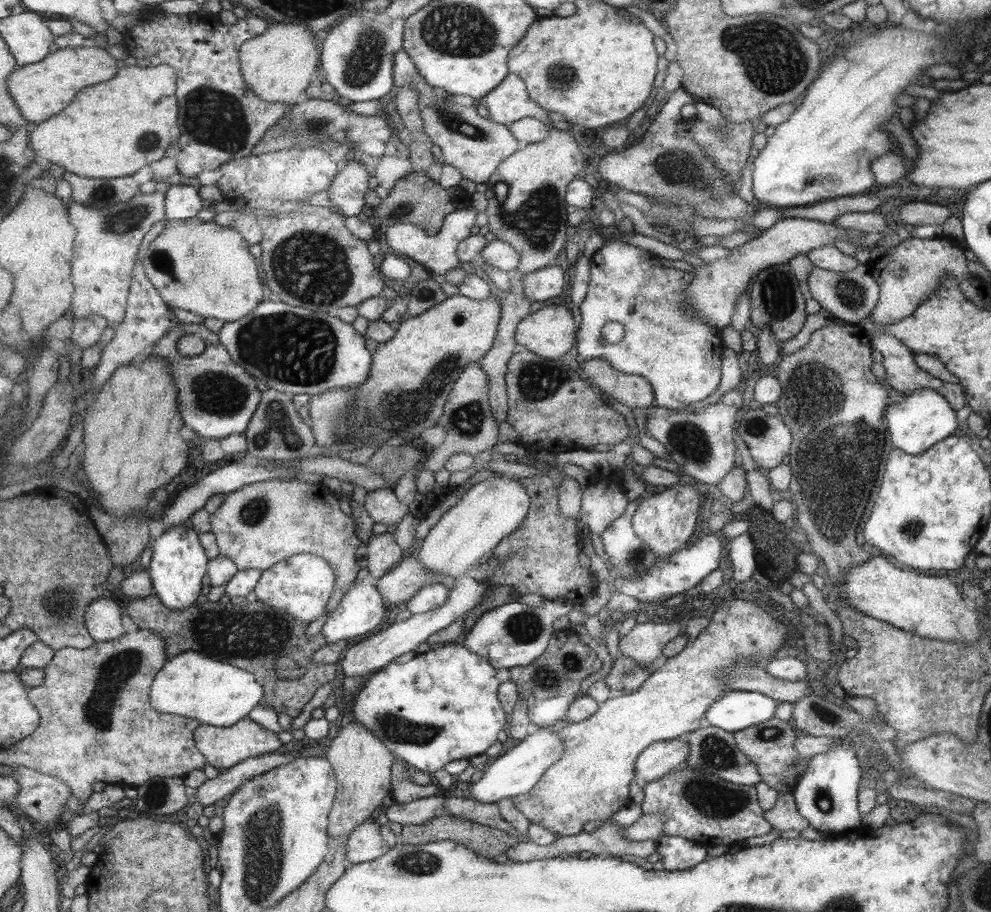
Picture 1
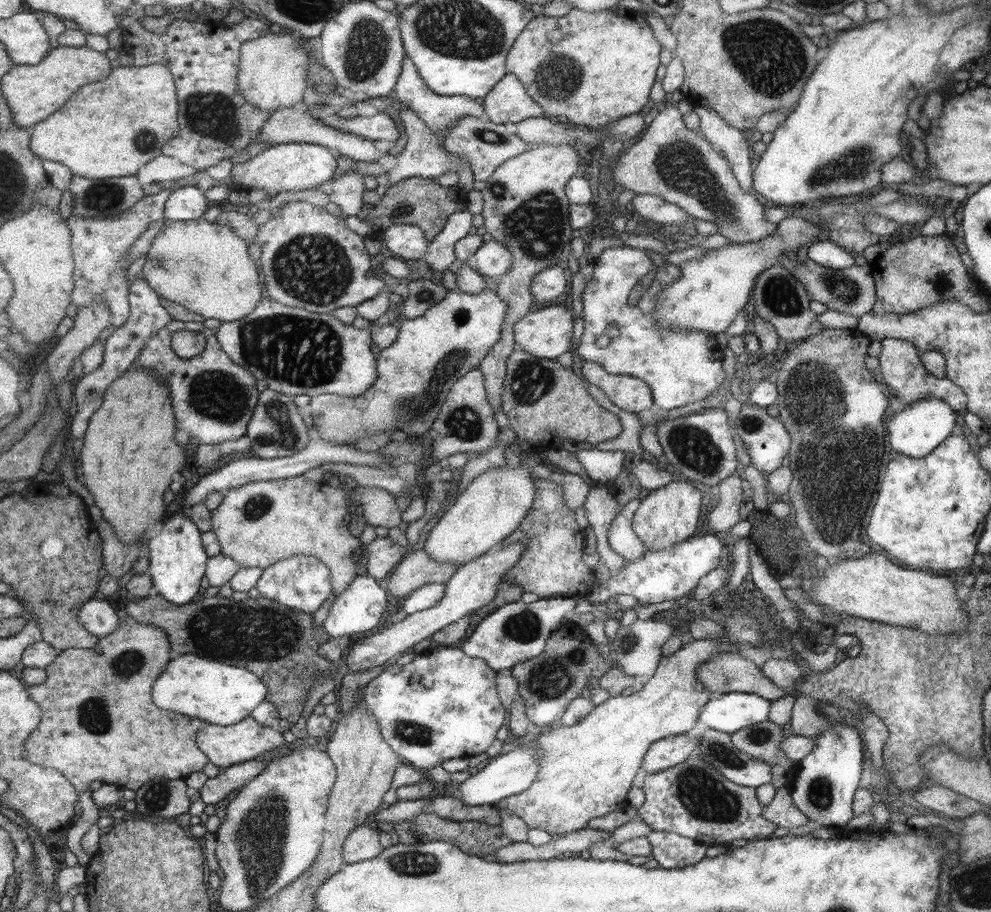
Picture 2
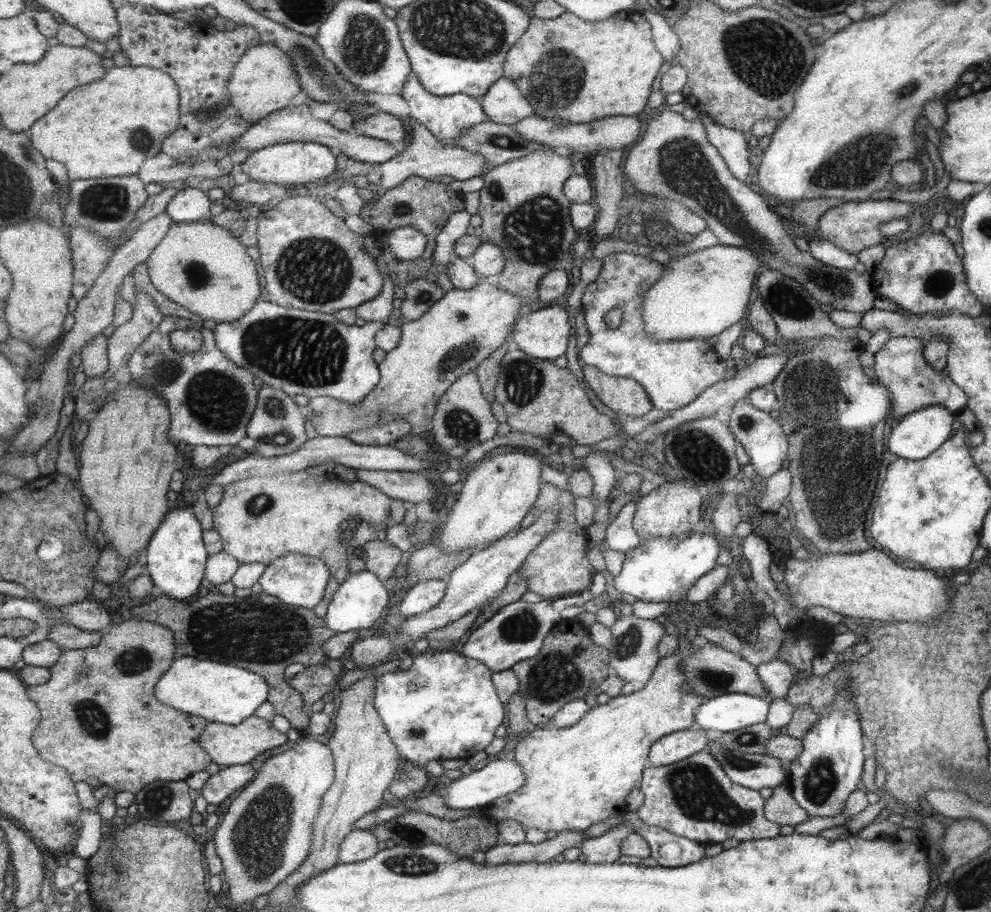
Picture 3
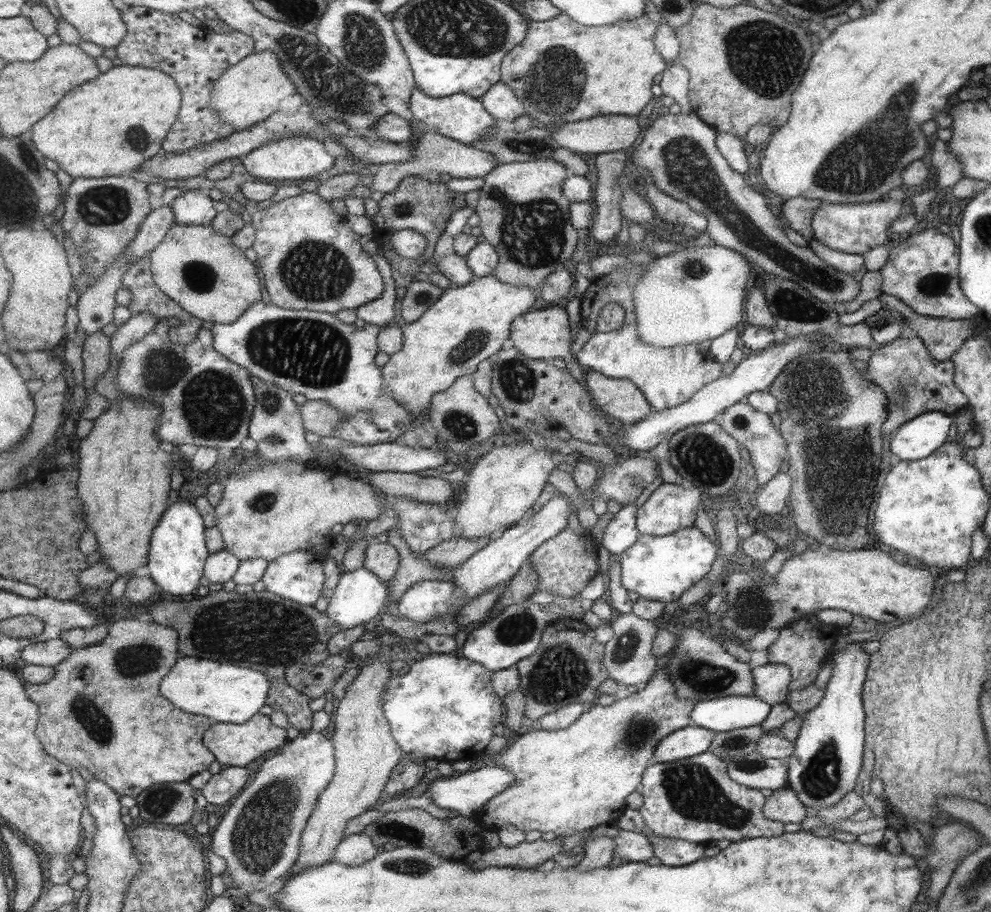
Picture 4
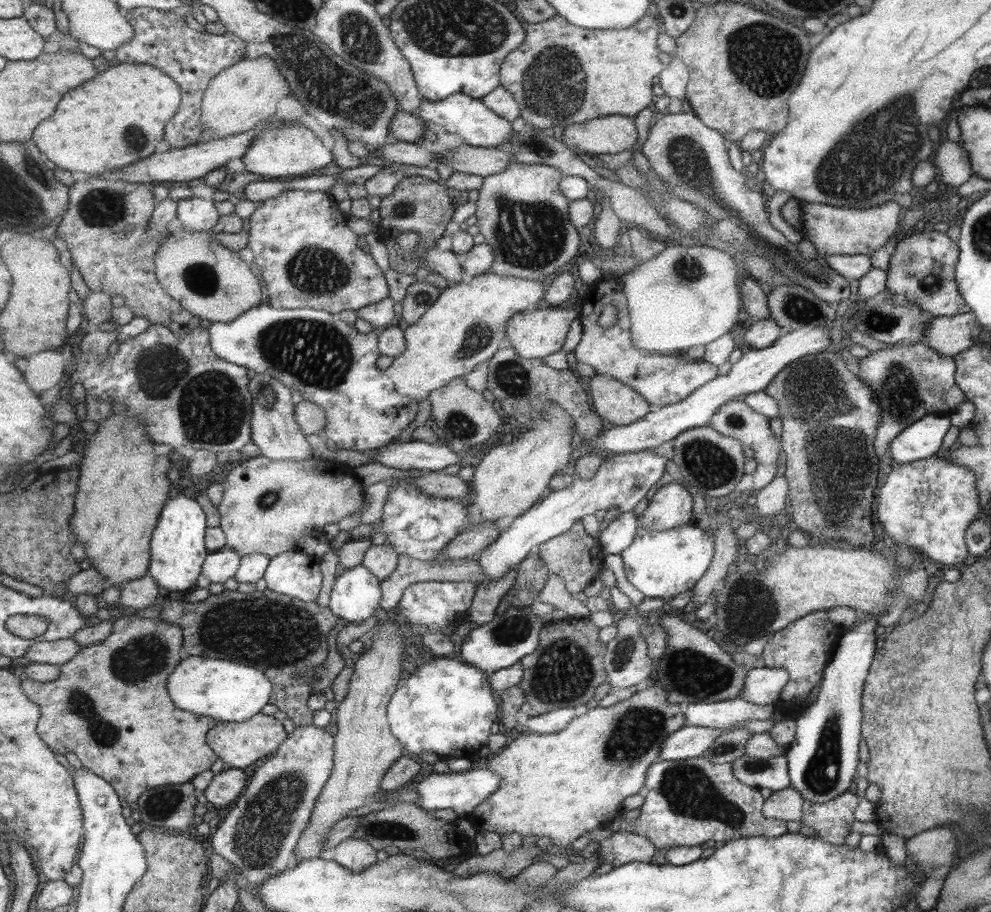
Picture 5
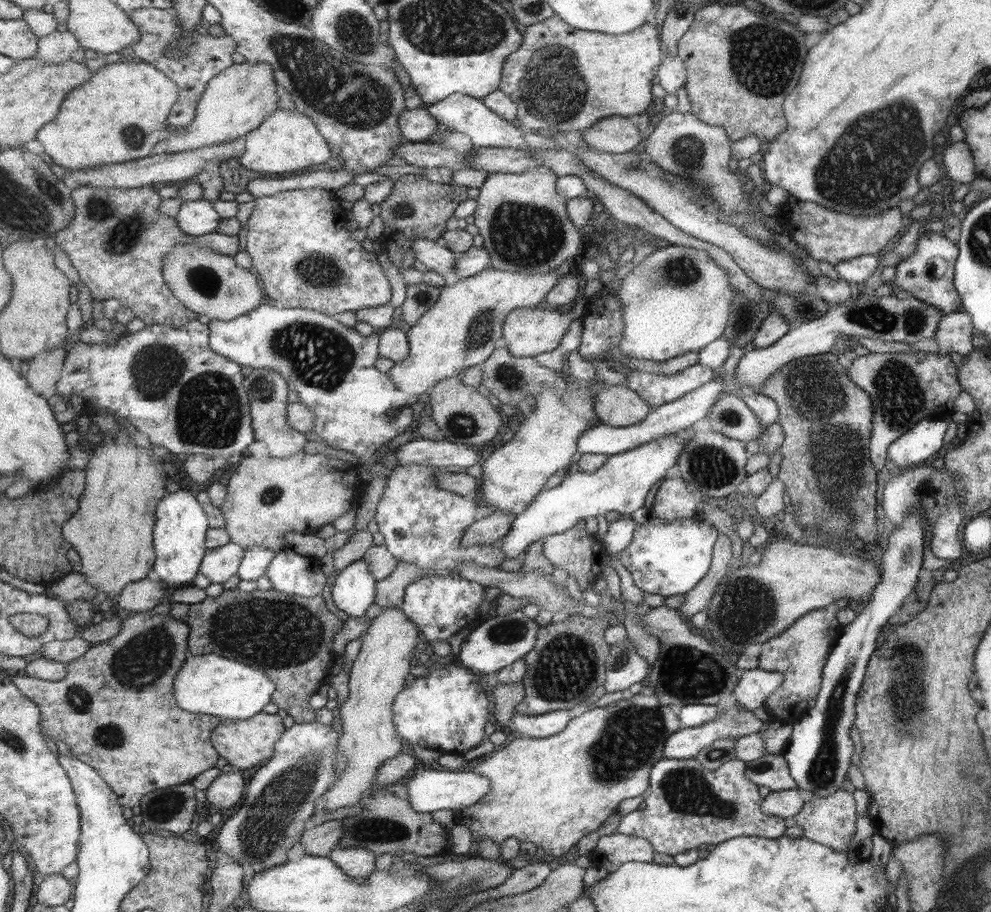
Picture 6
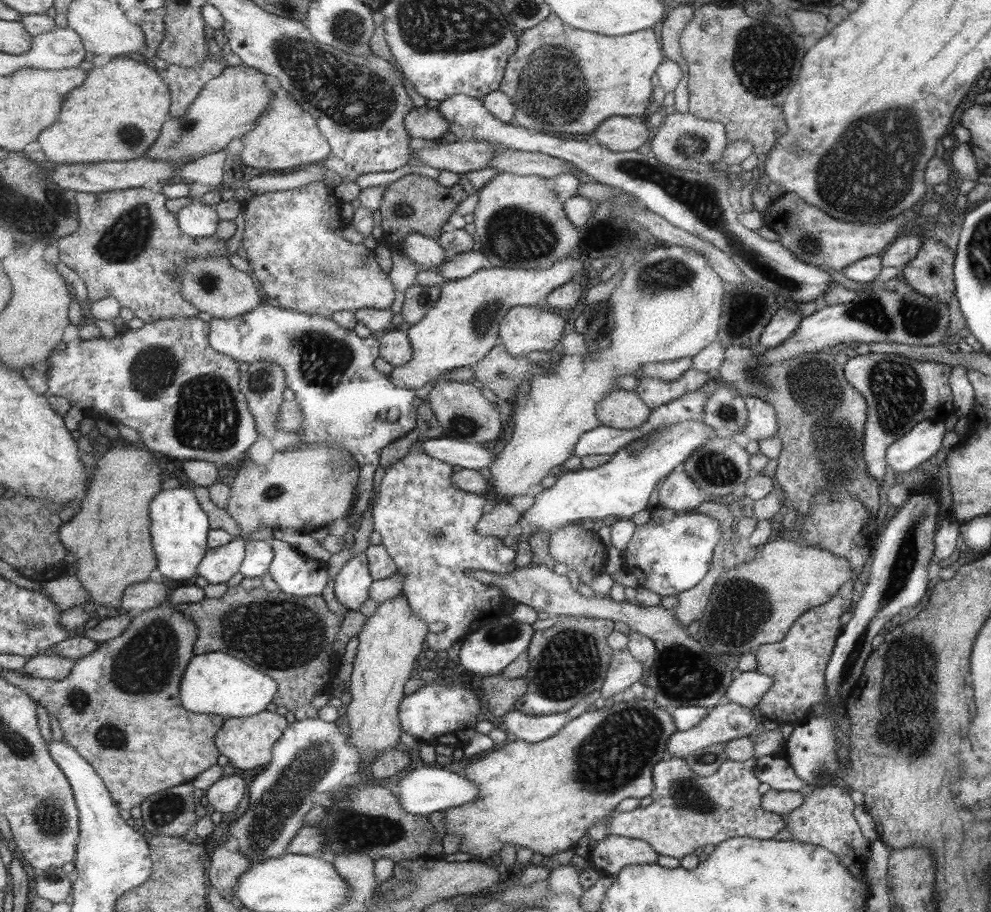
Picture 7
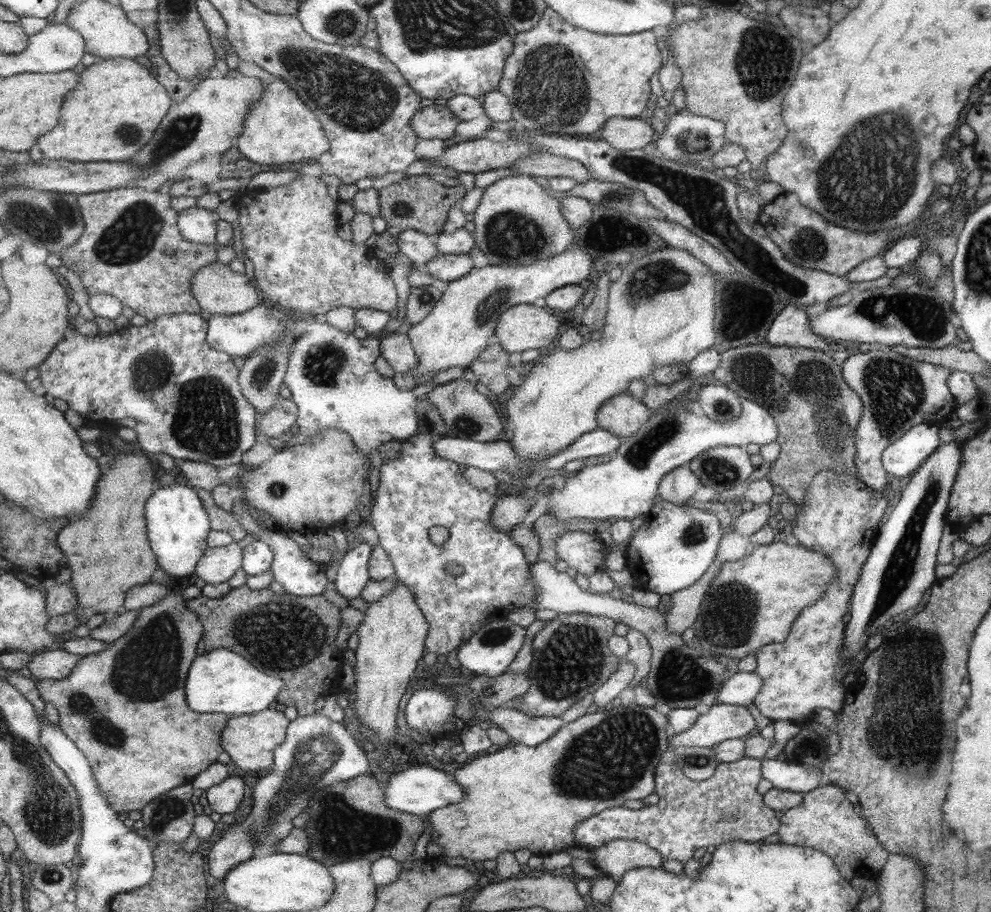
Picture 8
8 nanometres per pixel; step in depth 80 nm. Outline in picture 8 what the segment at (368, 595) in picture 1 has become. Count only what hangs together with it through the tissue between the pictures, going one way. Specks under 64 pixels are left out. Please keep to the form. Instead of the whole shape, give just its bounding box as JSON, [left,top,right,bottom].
[334,543,373,600]

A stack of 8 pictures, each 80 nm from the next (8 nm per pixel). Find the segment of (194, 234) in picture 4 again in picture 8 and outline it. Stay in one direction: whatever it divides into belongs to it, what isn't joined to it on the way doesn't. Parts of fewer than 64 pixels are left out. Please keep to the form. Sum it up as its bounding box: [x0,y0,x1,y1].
[192,261,262,315]

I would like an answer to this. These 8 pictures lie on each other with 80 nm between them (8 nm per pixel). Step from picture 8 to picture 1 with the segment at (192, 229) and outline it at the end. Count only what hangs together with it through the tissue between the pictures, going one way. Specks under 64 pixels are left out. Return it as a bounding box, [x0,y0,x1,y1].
[166,185,208,220]

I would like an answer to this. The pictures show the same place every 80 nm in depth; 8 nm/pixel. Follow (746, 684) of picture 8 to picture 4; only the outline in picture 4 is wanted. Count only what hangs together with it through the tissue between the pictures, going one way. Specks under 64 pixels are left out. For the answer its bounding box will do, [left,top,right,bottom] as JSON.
[751,663,790,706]

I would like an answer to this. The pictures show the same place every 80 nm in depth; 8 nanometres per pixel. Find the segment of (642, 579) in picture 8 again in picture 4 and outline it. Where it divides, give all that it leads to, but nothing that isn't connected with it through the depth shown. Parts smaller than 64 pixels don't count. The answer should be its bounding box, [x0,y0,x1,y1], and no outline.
[619,527,717,603]

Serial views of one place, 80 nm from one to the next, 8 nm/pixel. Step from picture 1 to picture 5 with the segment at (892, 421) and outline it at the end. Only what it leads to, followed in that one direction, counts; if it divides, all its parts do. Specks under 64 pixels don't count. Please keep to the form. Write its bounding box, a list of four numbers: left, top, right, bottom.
[889,413,951,464]

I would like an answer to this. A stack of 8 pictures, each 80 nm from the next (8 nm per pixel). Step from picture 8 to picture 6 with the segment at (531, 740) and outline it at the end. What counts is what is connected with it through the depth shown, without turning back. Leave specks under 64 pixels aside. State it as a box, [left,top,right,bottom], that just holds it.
[509,710,569,738]

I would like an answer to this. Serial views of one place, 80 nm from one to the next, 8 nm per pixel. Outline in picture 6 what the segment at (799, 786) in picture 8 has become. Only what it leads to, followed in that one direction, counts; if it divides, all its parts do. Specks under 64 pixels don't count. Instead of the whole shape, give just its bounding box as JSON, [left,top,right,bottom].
[744,753,796,791]

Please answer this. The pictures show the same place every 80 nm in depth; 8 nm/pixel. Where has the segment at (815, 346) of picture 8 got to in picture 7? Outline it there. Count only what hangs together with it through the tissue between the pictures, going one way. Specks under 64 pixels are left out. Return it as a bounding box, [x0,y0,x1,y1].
[759,305,801,351]

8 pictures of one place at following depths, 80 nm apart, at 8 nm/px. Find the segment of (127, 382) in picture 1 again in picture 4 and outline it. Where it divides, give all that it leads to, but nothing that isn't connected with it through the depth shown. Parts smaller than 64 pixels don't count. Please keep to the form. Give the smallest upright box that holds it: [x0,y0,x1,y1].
[77,393,175,576]

